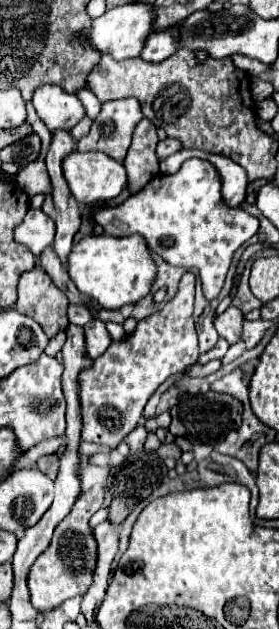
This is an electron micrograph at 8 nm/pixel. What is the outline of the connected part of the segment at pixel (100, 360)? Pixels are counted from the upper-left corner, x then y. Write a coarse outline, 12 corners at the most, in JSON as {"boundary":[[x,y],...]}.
{"boundary":[[195,275],[79,373],[83,441],[117,447],[199,357]]}

